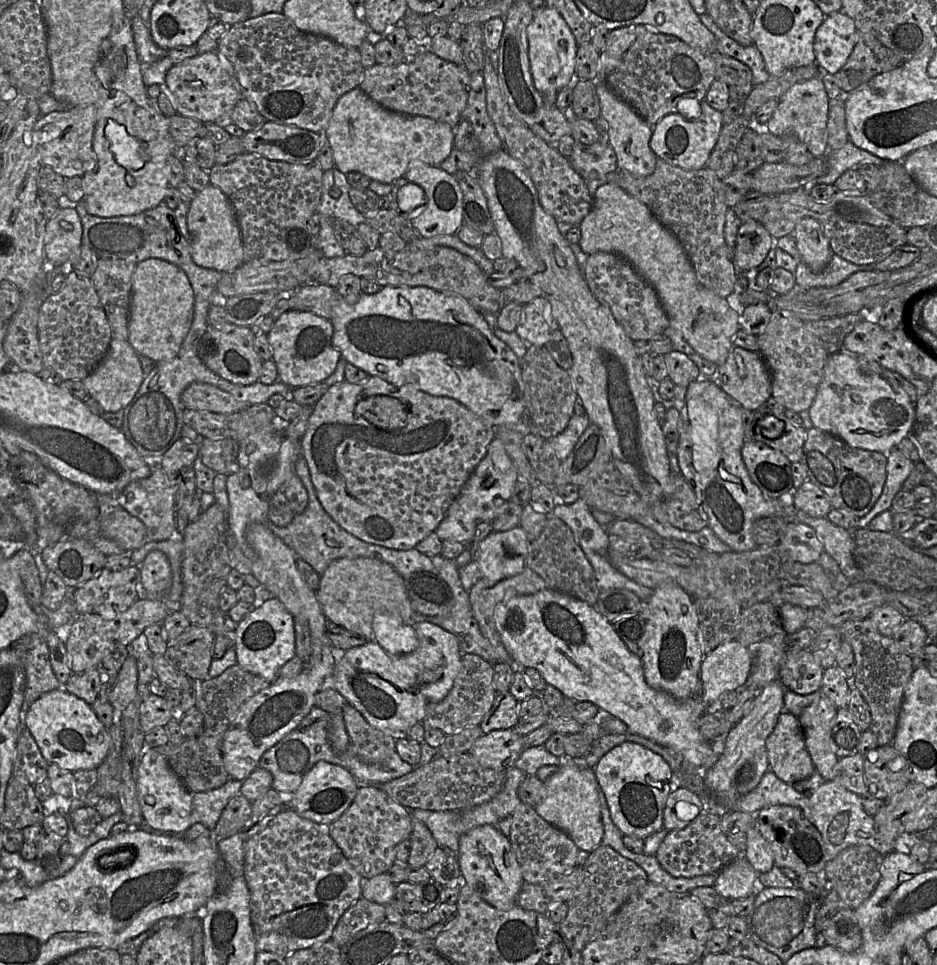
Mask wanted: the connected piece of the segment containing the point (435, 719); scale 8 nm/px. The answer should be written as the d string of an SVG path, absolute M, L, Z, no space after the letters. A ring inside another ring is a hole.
M463 654L461 670L452 689L444 699L430 706L429 712L422 721L424 727L436 728L445 735L451 735L464 728L481 724L491 709L496 695L493 675L493 664L476 654Z

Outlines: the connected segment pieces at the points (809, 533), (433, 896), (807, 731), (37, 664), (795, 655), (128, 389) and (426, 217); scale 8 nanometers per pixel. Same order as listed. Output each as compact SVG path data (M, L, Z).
M797 520L791 521L780 541L791 558L803 564L818 562L824 551L823 543L815 530Z
M433 878L420 883L402 881L396 885L395 898L406 912L419 912L424 915L441 903L444 887Z
M822 696L808 705L798 717L812 763L825 781L835 779L834 768L839 760L831 747L837 709L827 697Z
M37 633L23 636L11 646L20 657L26 676L24 711L41 695L60 686L49 661L46 641Z
M810 650L786 651L778 680L786 690L808 695L821 689L824 669Z
M112 338L108 351L92 373L82 380L89 397L96 400L106 412L124 410L133 400L144 375L139 356L129 341Z
M413 165L404 178L419 185L426 196L426 204L409 221L410 226L424 238L456 234L463 225L463 193L456 177L438 166Z

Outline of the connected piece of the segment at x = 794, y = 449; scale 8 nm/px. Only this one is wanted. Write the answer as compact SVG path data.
M785 417L780 421L783 423L783 432L778 438L766 438L756 430L754 440L781 451L791 463L800 462L808 430L803 426L793 425Z

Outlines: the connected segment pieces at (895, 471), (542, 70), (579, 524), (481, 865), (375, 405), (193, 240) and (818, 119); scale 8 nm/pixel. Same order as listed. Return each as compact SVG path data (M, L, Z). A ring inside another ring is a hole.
M892 449L887 453L887 472L883 491L873 508L865 516L857 519L858 528L867 528L876 516L891 509L895 495L902 489L914 466L915 463L899 449Z
M548 6L533 11L533 20L527 28L527 37L530 70L536 90L545 94L571 85L576 78L578 45L561 14Z
M579 497L571 504L558 502L550 515L559 518L571 529L575 541L581 547L593 567L597 580L597 587L600 592L608 589L624 588L635 593L642 601L648 600L653 593L653 589L645 587L629 579L611 564L608 558L610 537L607 534L607 531L605 531L606 527L601 525L593 517L591 511L592 509L588 506L585 500L582 497Z
M485 824L463 834L459 839L457 860L465 884L476 891L477 885L483 884L481 899L498 910L509 910L516 905L524 879L509 838L497 825Z
M370 396L358 402L356 411L371 424L386 431L397 431L407 422L406 407L392 396Z
M208 185L196 193L187 214L190 253L194 263L222 274L235 271L243 264L241 232L234 209L227 196L217 187Z
M821 76L799 82L778 99L778 105L765 129L780 138L793 135L805 144L814 157L825 157L828 151L829 99Z

